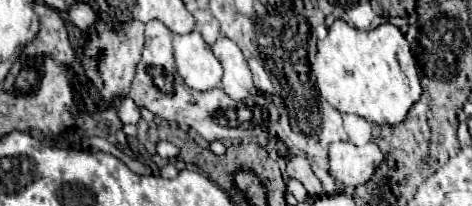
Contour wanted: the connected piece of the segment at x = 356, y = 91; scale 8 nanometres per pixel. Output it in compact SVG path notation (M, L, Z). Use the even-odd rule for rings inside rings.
M336 20L328 28L328 36L318 44L314 74L322 98L338 112L358 114L376 124L400 124L410 106L420 98L420 76L410 44L404 34L390 22L362 32ZM398 56L406 56L406 74Z

